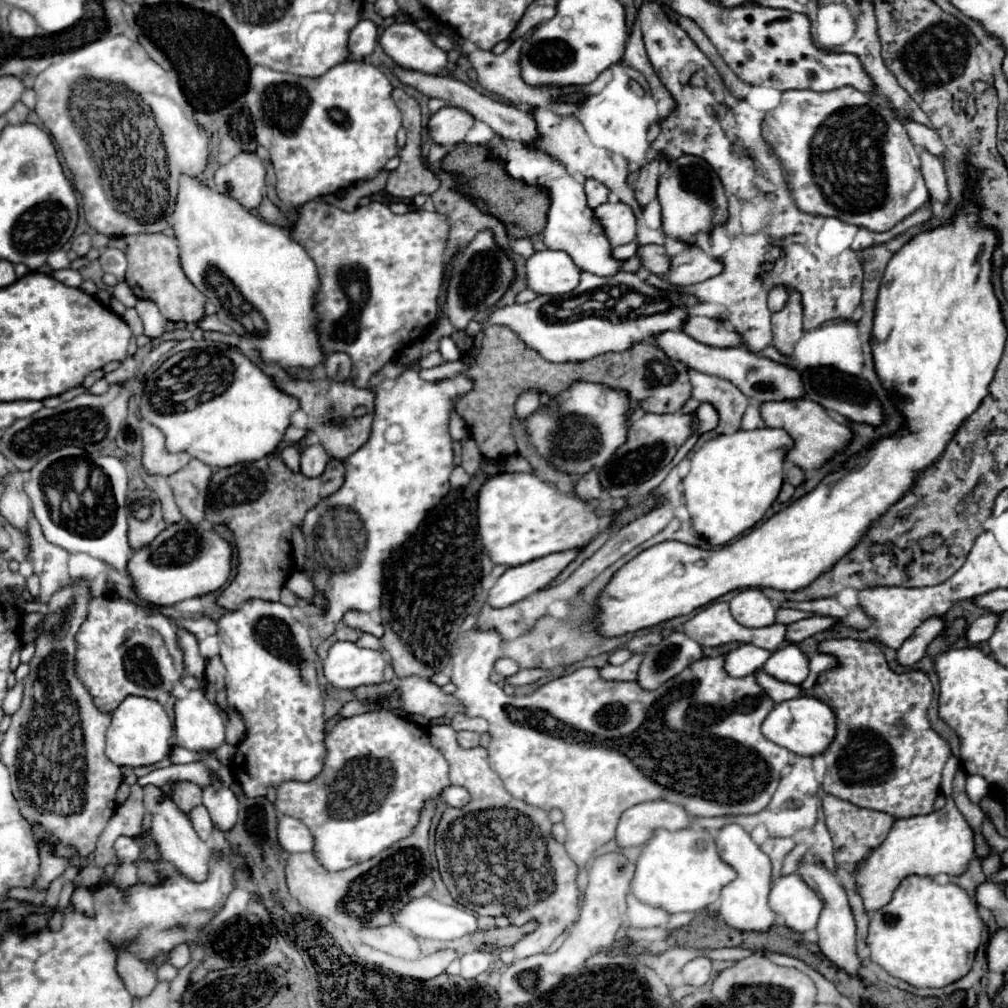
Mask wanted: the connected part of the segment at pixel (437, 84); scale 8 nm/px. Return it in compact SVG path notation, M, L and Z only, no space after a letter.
M395 67L393 73L397 75L397 79L403 85L413 87L427 97L439 97L443 101L449 101L455 107L461 107L461 109L469 111L475 117L475 124L465 138L465 142L470 145L485 144L496 135L505 139L505 141L513 141L513 143L521 143L521 145L535 145L535 141L537 141L537 127L533 127L533 115L529 115L527 111L521 111L519 107L499 103L499 101L495 101L487 95L481 95L471 85L461 83L453 77L427 75L427 73L421 73L421 71L409 71L409 69L401 69L401 67Z

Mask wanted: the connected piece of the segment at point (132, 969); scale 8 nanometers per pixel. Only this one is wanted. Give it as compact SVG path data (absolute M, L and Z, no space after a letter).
M121 949L121 953L119 953L117 971L119 971L127 991L133 997L143 999L143 997L151 995L153 987L157 985L157 977L147 969L147 965L143 961L139 961L137 957L133 957L131 953L127 953L125 949Z

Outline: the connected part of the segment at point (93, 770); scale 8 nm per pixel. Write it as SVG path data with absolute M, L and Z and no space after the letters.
M85 579L65 585L59 595L49 599L49 611L35 629L35 655L29 663L29 677L23 679L23 703L19 711L13 713L11 725L1 741L1 763L11 773L11 787L21 815L31 825L41 825L47 835L53 835L65 847L73 847L81 857L87 857L95 851L97 837L115 813L115 793L123 781L121 769L105 755L105 731L111 723L111 713L97 709L87 687L77 677L75 635L85 623L91 599L91 587Z

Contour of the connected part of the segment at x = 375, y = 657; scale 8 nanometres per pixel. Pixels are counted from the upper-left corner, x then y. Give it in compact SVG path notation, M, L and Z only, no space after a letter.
M337 641L323 661L327 681L337 689L355 689L359 685L383 683L385 655L357 647L349 641Z

